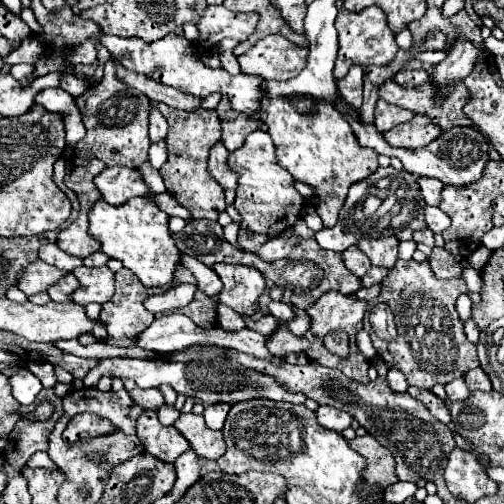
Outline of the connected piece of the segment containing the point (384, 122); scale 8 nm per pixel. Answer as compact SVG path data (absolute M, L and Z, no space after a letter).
M379 99L377 107L375 107L375 127L379 133L385 133L389 129L393 129L395 125L401 125L405 121L409 121L415 113L409 109L401 109L395 105L389 105L387 101Z

